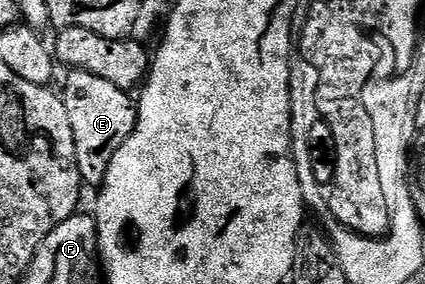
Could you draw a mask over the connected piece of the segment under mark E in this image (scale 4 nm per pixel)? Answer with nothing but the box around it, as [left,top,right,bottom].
[62,69,138,188]

